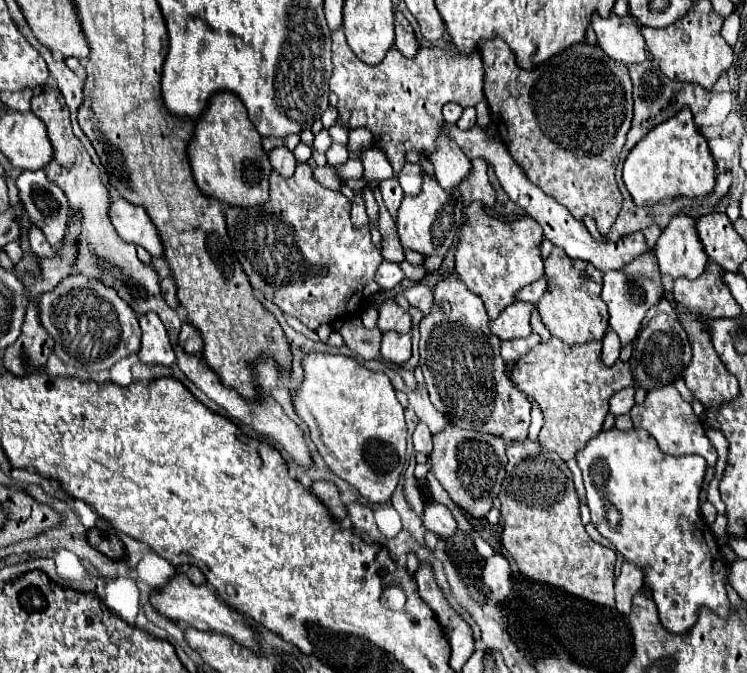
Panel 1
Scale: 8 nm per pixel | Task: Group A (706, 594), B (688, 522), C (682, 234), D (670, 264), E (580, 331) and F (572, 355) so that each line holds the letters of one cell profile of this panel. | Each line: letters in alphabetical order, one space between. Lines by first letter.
A B
C D
E
F

